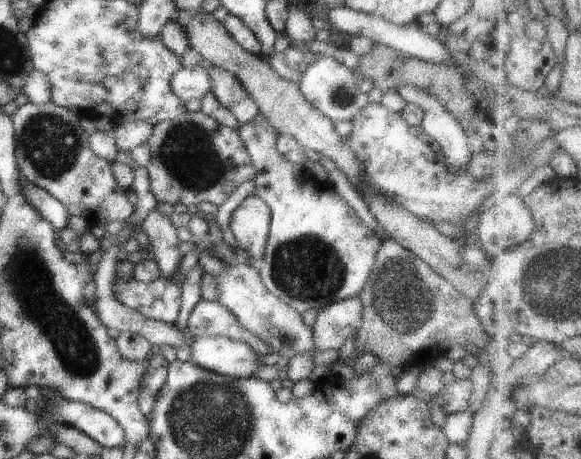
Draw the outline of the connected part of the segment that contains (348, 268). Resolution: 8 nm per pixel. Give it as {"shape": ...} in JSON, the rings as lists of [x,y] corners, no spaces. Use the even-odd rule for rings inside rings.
{"shape":[[[258,114],[254,120],[240,125],[238,132],[257,172],[253,178],[256,196],[271,210],[269,237],[258,267],[267,291],[300,314],[310,308],[319,311],[331,302],[356,297],[368,280],[383,240],[364,225],[354,209],[334,191],[334,187],[329,183],[313,180],[301,165],[280,156],[280,152],[276,150],[278,132],[262,115]]]}

